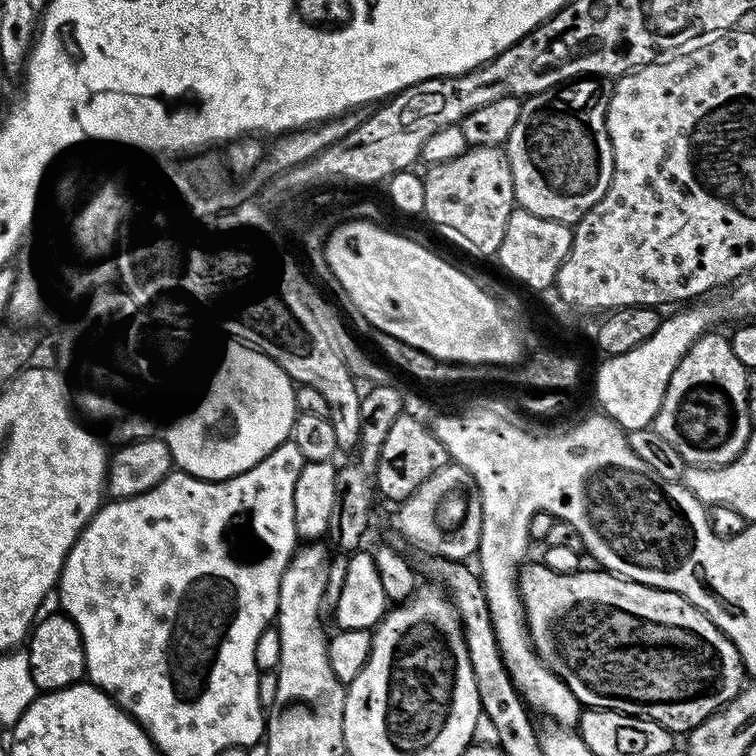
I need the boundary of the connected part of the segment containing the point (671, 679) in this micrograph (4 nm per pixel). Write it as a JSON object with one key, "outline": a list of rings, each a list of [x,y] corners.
{"outline":[[[543,562],[530,564],[519,573],[518,581],[529,637],[544,665],[554,674],[558,674],[558,678],[562,678],[566,686],[570,686],[574,698],[578,698],[578,702],[584,708],[605,708],[615,712],[625,712],[627,716],[643,716],[646,720],[658,722],[673,734],[679,734],[679,732],[687,734],[698,727],[702,721],[710,719],[714,713],[727,706],[744,687],[746,673],[744,661],[740,659],[738,650],[733,646],[730,638],[718,626],[714,626],[714,622],[710,622],[710,618],[702,610],[698,610],[698,606],[694,606],[686,598],[661,588],[651,588],[633,580],[626,580],[623,576],[615,575],[607,570],[558,573],[548,568]]]}

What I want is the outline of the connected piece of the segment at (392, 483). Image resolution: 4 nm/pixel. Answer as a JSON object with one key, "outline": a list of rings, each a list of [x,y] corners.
{"outline":[[[403,414],[390,427],[386,440],[382,444],[381,456],[374,473],[374,488],[388,500],[405,502],[411,500],[424,482],[436,471],[450,463],[446,446],[432,432],[423,419]]]}

